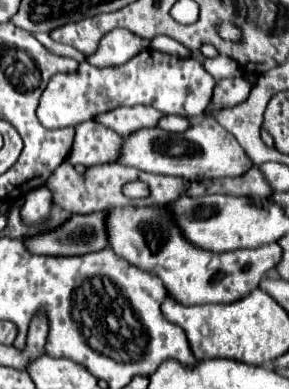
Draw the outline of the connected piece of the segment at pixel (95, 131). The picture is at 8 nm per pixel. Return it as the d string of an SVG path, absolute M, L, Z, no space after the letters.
M95 120L75 126L75 140L67 162L81 162L85 166L109 164L117 158L121 136L113 130L97 124Z

